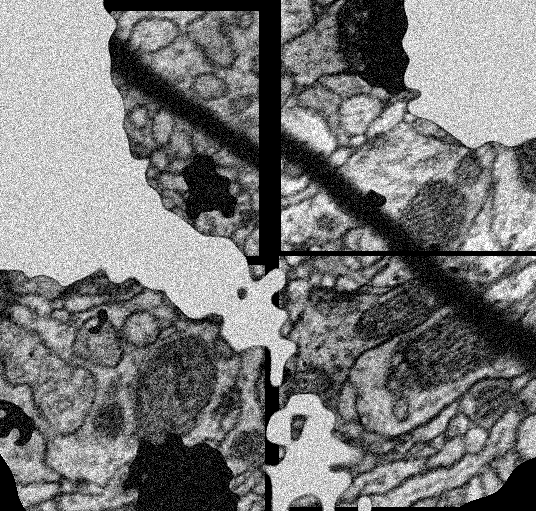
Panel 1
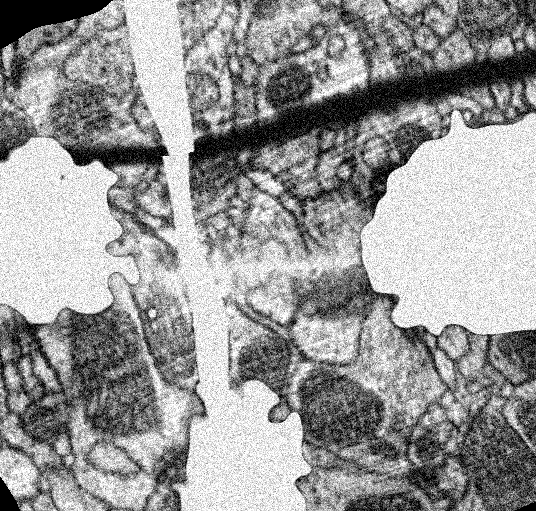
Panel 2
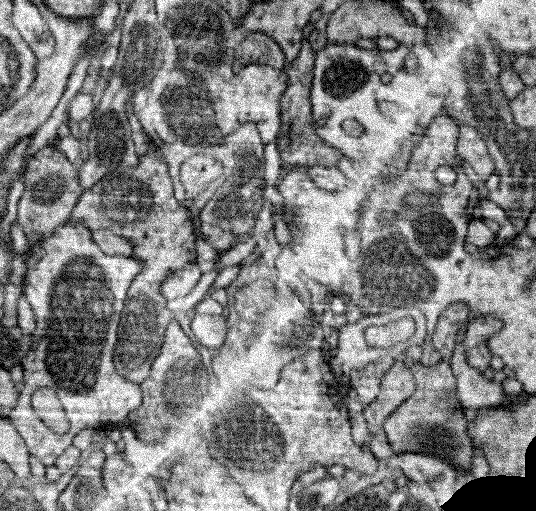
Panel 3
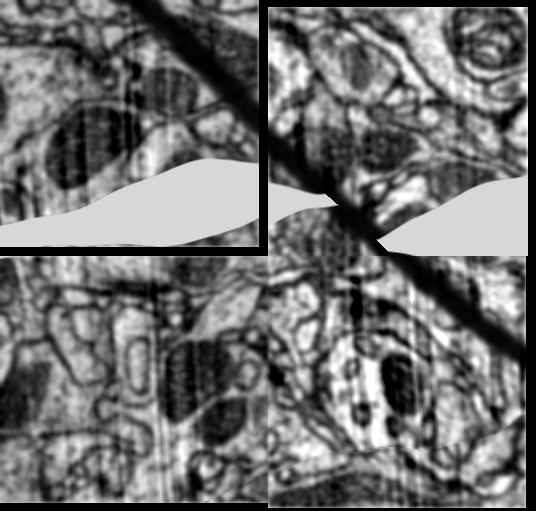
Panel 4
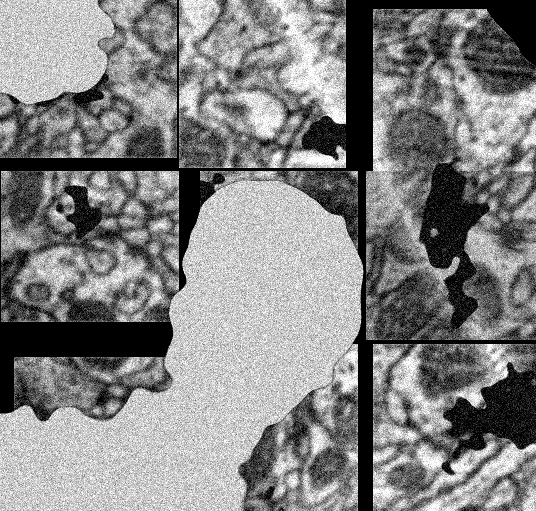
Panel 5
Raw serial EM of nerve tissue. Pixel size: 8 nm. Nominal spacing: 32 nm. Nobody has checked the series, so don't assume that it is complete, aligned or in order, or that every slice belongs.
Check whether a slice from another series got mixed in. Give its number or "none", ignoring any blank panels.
none

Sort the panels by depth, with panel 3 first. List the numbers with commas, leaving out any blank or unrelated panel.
3, 4, 2, 5, 1

